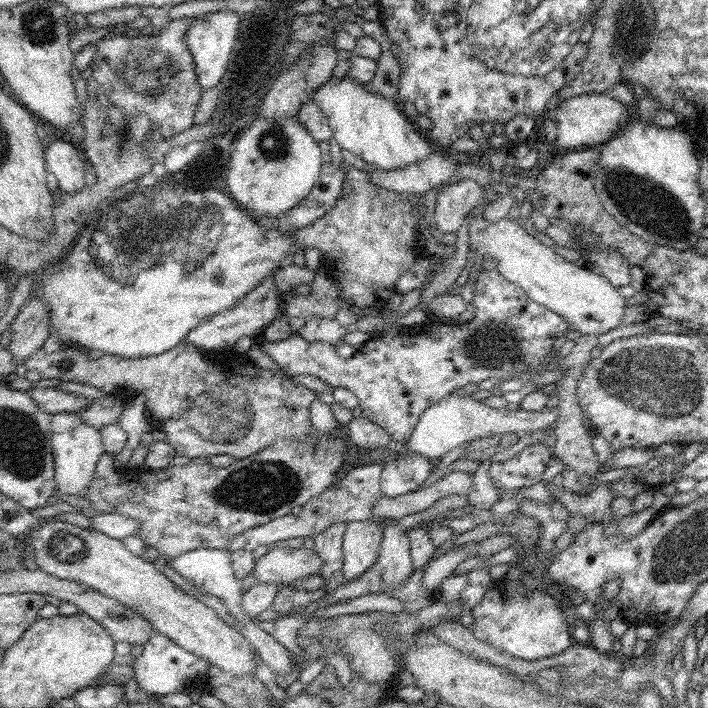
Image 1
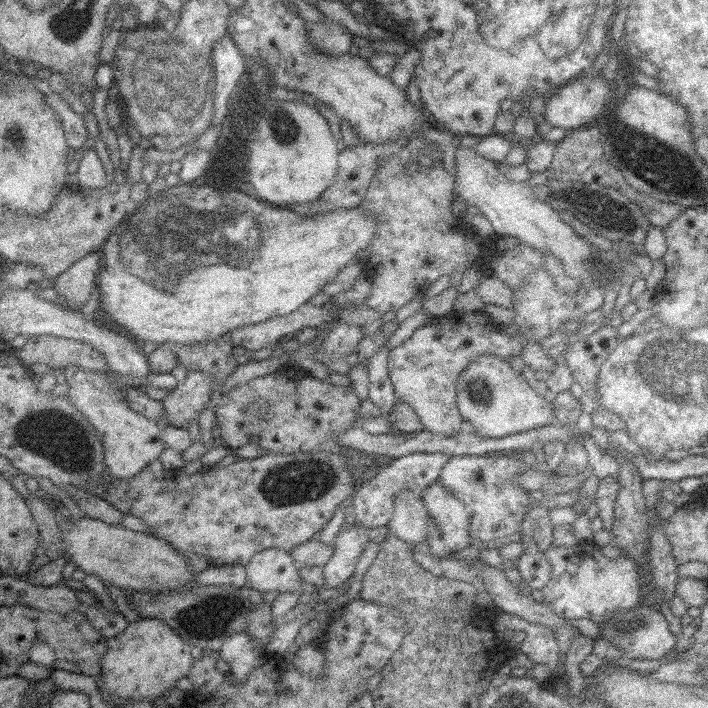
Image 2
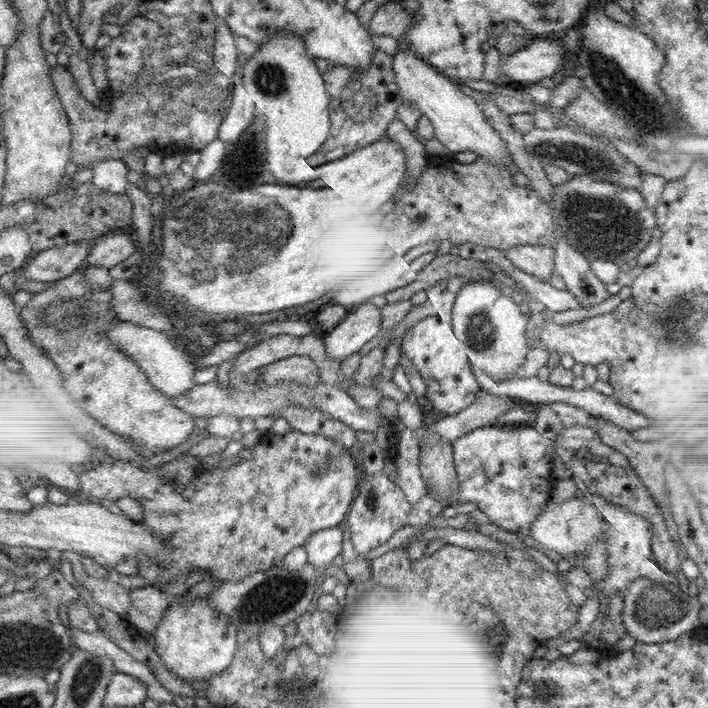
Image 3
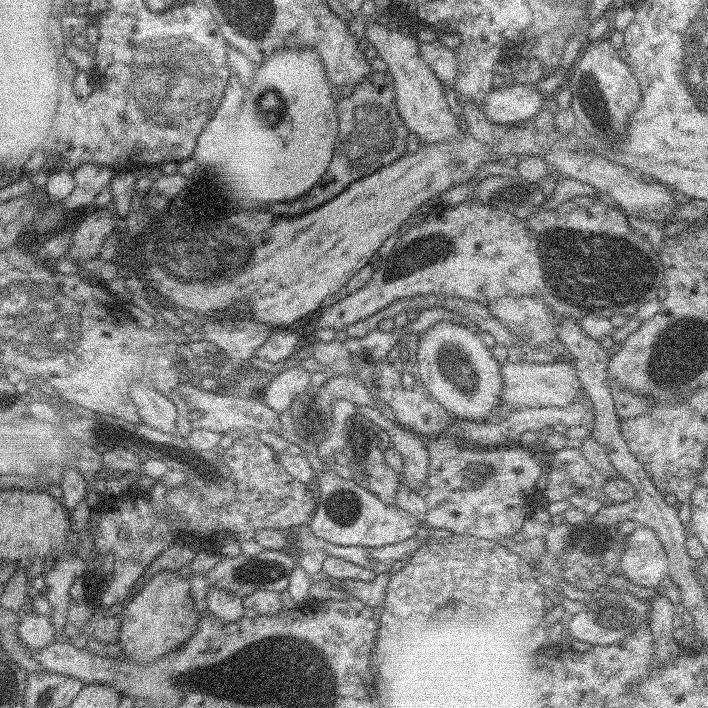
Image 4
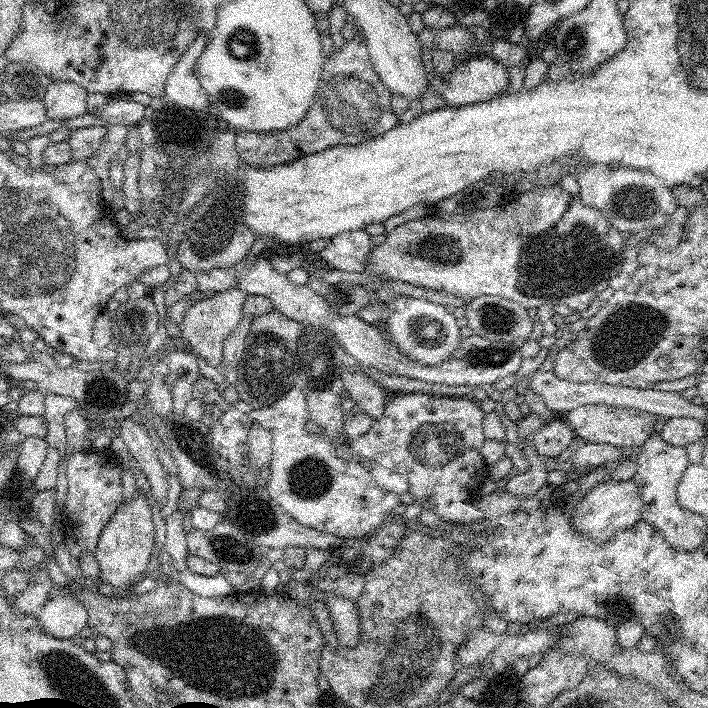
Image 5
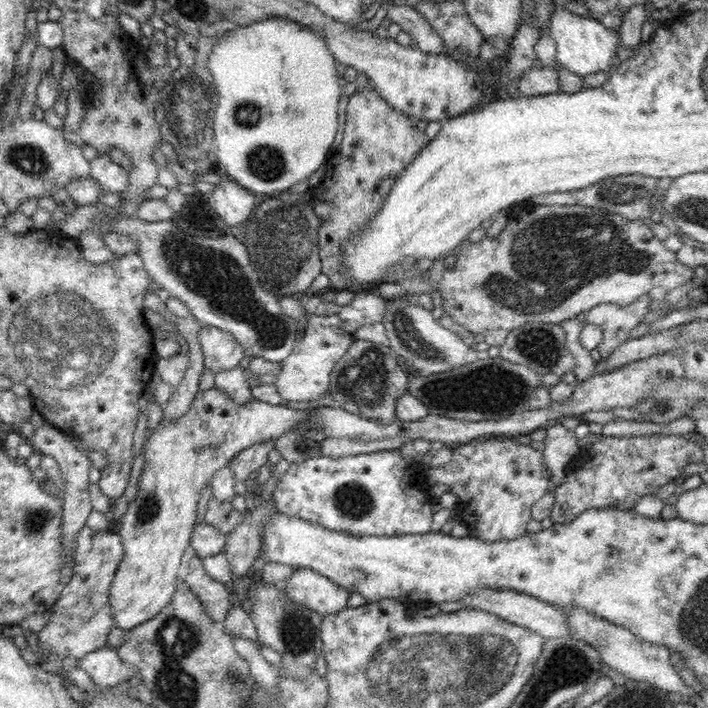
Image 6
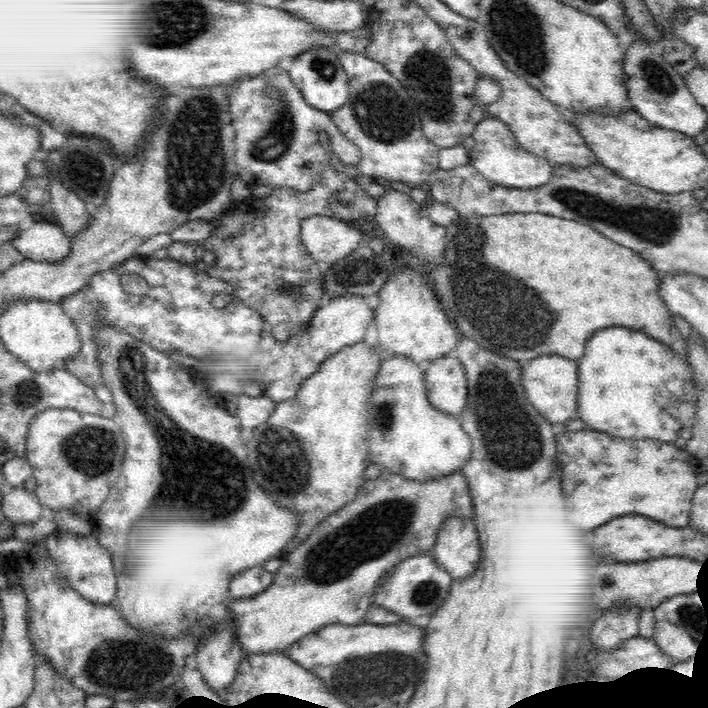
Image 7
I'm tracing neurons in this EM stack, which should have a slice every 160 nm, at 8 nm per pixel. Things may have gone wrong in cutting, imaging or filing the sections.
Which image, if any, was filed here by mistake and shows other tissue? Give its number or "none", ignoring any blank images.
7

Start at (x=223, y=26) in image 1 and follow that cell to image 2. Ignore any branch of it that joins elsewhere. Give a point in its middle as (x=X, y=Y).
(x=229, y=62)

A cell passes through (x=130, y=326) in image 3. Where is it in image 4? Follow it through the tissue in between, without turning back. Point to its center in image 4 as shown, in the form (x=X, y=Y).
(x=156, y=409)

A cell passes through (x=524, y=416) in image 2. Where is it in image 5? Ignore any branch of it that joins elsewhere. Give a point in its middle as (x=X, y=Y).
(x=425, y=332)

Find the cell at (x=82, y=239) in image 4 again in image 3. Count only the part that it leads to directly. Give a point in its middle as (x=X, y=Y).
(x=110, y=250)

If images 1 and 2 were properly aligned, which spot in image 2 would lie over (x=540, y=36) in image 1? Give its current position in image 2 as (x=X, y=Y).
(x=552, y=20)

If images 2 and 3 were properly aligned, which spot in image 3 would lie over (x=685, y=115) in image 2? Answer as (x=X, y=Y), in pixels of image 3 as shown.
(x=687, y=68)

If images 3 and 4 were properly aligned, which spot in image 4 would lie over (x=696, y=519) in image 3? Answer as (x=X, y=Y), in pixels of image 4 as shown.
(x=695, y=557)

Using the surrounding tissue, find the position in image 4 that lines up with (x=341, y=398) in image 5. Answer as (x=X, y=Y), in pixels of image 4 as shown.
(x=381, y=442)

